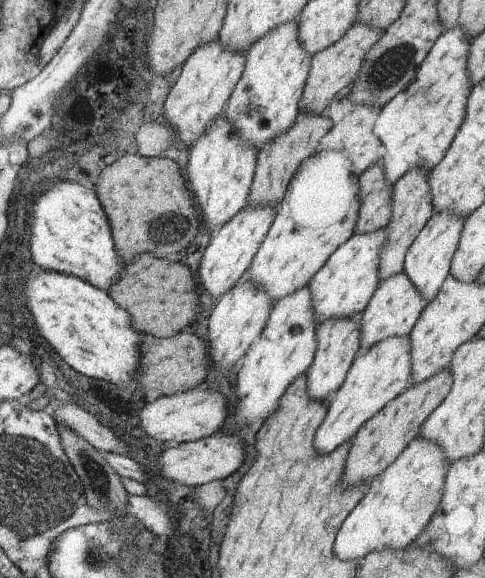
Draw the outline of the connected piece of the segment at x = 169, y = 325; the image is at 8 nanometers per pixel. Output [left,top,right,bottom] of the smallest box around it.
[108,253,204,339]

